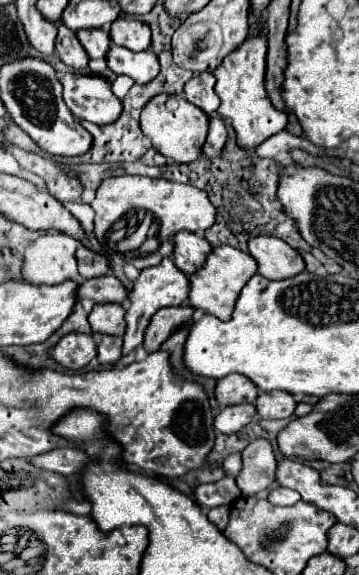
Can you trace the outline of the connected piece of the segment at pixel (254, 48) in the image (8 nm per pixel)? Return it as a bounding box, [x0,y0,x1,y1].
[214,35,286,151]

